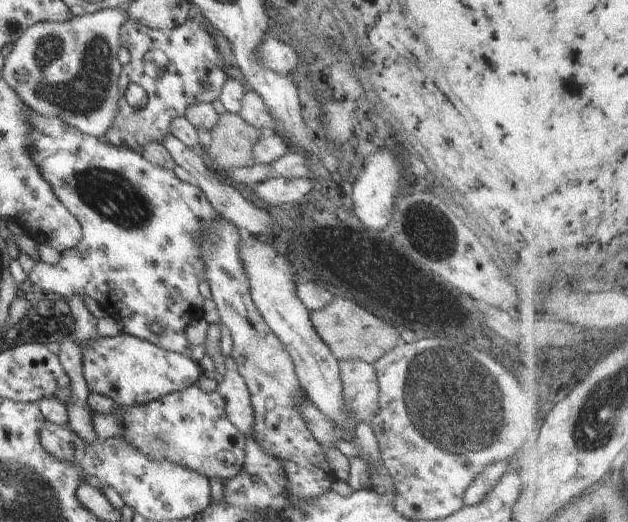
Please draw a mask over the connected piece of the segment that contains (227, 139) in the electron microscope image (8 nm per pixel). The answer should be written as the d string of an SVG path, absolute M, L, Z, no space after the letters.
M226 112L219 115L219 122L210 135L212 143L208 151L216 169L233 170L258 164L253 147L261 138L261 129L250 125L240 114Z

